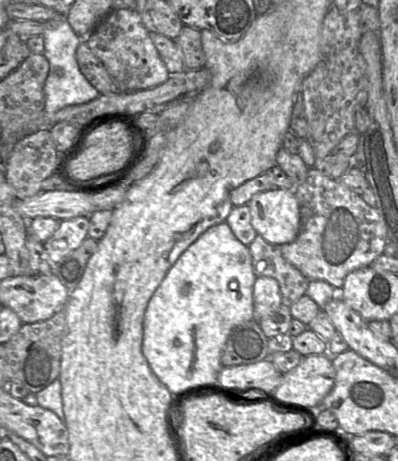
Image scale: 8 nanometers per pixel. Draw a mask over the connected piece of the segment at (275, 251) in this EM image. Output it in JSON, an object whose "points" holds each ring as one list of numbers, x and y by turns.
{"points":[[258,235,248,246,256,277,271,277,279,283,281,304,291,307,306,294,309,279,282,255,280,246,267,242]]}

